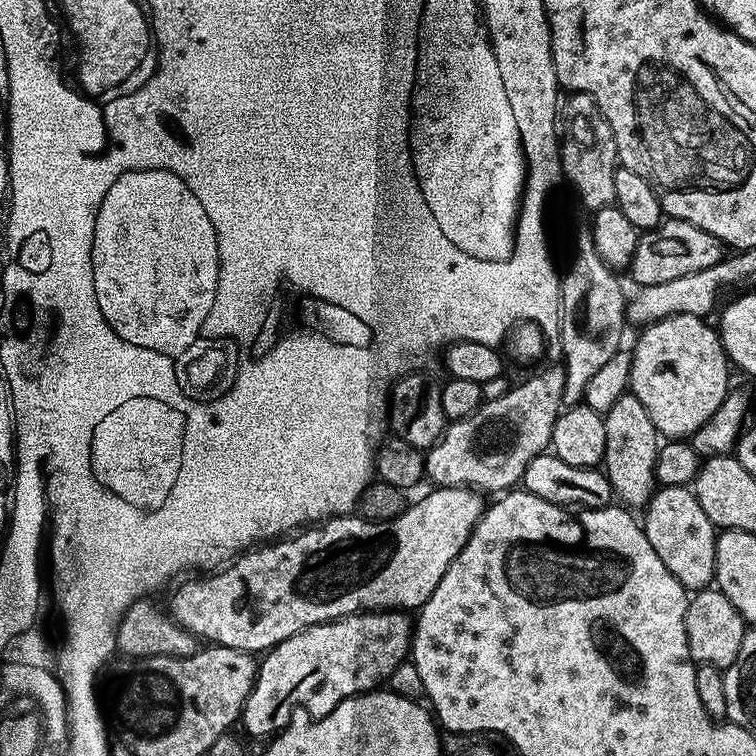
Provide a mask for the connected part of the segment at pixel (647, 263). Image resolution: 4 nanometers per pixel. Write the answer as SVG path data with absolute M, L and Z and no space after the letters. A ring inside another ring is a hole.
M665 219L656 228L645 231L639 237L634 250L630 273L637 280L637 285L670 282L674 278L683 278L698 270L706 270L724 259L726 246L714 234L702 230L685 220Z

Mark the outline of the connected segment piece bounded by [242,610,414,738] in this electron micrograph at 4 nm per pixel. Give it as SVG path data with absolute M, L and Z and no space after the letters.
M400 610L378 612L357 612L355 616L343 616L341 620L331 620L325 624L315 624L303 628L298 634L286 638L274 648L268 649L259 661L256 681L244 703L242 725L252 736L275 737L293 723L296 708L305 708L309 717L319 718L330 714L334 706L351 696L379 689L380 684L400 663L405 663L412 646L411 619L407 620Z

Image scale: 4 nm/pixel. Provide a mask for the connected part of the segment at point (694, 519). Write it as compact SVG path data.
M657 487L642 515L642 527L650 546L654 546L654 554L662 558L662 566L678 578L685 590L695 594L715 581L714 550L718 529L706 518L702 506L698 506L698 498L691 487Z

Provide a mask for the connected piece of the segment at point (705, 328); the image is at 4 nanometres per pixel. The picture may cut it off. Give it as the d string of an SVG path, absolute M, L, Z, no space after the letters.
M690 314L662 318L658 322L647 325L641 331L644 333L636 340L636 348L631 349L631 395L636 396L638 402L642 402L642 406L646 406L646 414L650 414L650 422L654 422L657 433L661 437L673 440L691 438L728 397L730 361L724 352L724 343L720 341L719 331L713 325L711 328L708 323L709 321L705 317L691 316Z

